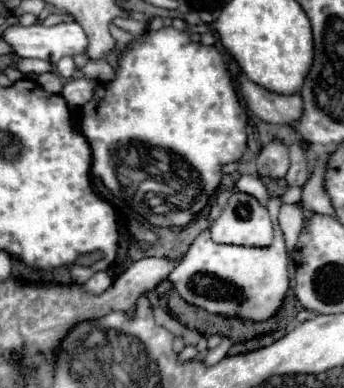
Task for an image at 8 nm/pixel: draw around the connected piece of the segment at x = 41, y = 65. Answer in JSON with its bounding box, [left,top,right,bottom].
[16,59,54,75]

